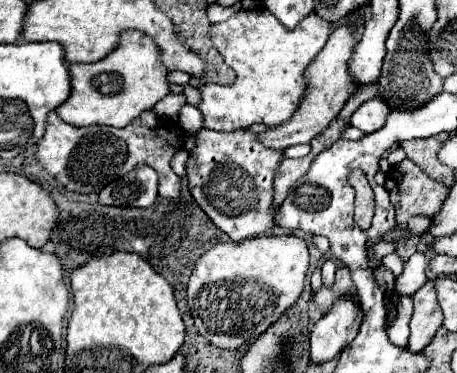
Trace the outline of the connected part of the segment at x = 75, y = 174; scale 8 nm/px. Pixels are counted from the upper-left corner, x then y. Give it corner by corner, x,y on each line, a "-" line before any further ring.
55,112
47,114
45,134
37,144
37,160
39,164
57,178
67,190
73,192
101,192
111,180
131,172
131,168
139,164
151,166
159,174
159,194
163,198
177,200
181,178
171,170
171,156
181,146
179,128
163,118
157,118
153,112
143,112
125,128
113,126
87,126
77,128
63,122

